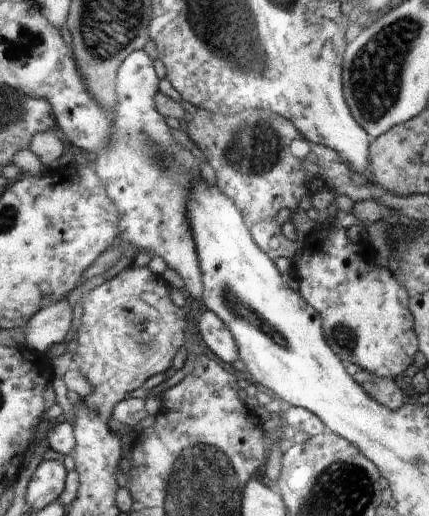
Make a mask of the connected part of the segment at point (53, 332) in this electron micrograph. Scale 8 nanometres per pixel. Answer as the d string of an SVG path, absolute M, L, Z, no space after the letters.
M66 299L44 307L26 324L24 346L44 353L52 345L71 338L72 310Z

